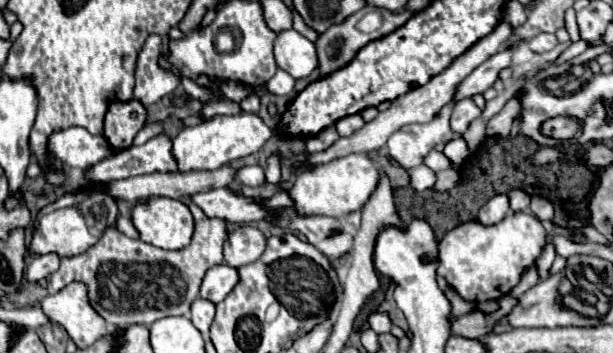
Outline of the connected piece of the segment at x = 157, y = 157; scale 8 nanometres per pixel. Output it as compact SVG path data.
M164 132L142 146L130 146L128 150L100 160L84 172L84 178L110 182L150 172L178 172L176 158L172 156L172 140Z

